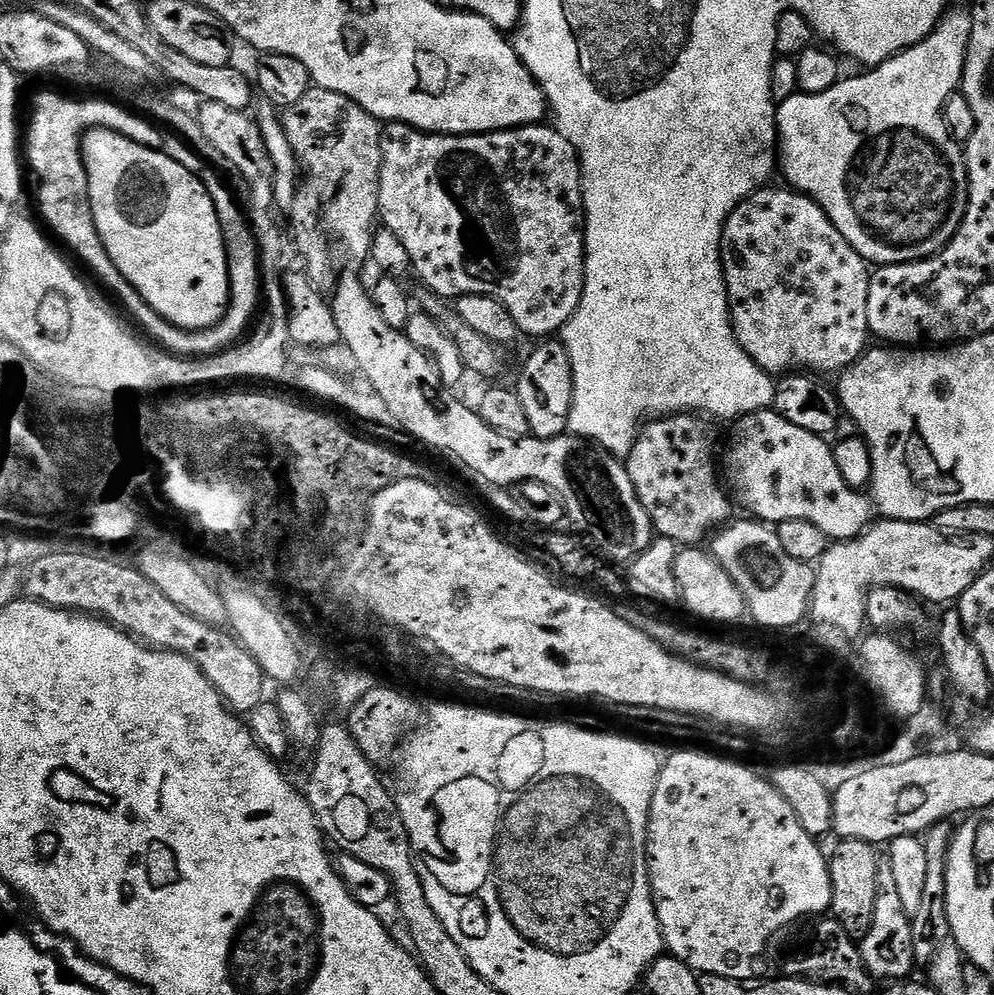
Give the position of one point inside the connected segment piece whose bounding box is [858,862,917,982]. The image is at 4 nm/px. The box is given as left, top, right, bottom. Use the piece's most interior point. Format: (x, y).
(887, 948)

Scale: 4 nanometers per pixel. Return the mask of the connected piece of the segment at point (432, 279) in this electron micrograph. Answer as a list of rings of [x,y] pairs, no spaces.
[[[392,122],[383,129],[380,137],[382,150],[382,166],[380,167],[380,211],[378,213],[383,227],[388,228],[406,246],[406,254],[410,254],[412,272],[425,285],[427,291],[441,298],[455,298],[482,294],[502,302],[506,310],[510,310],[510,318],[514,318],[517,329],[528,336],[548,338],[559,333],[564,323],[578,310],[578,302],[582,302],[584,289],[584,187],[580,184],[580,159],[557,132],[555,127],[544,128],[543,123],[526,124],[523,128],[505,128],[503,132],[478,132],[471,136],[449,136],[447,134],[429,134],[419,128],[411,128],[409,124]]]

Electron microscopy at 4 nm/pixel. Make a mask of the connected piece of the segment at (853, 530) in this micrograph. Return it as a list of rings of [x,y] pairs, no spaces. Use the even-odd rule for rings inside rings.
[[[775,410],[751,412],[749,416],[739,417],[734,427],[736,429],[732,432],[732,441],[728,444],[728,457],[725,460],[723,457],[722,468],[723,471],[724,468],[728,471],[726,484],[735,503],[739,507],[741,504],[748,511],[745,513],[751,514],[757,521],[767,522],[772,526],[783,520],[814,522],[814,526],[818,526],[818,530],[822,530],[822,534],[826,534],[829,541],[839,542],[853,540],[873,519],[871,502],[863,496],[863,491],[852,488],[842,478],[833,449],[825,437],[815,436],[786,422],[786,418],[782,418]]]

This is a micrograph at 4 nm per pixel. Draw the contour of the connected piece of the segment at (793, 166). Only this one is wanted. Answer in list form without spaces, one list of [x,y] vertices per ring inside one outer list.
[[[949,7],[944,19],[920,44],[861,71],[861,76],[840,79],[822,94],[791,96],[776,109],[779,171],[784,171],[795,191],[816,201],[830,222],[838,226],[838,234],[869,265],[930,258],[952,241],[966,214],[968,171],[964,149],[944,121],[944,104],[960,87],[971,17],[967,7]]]

